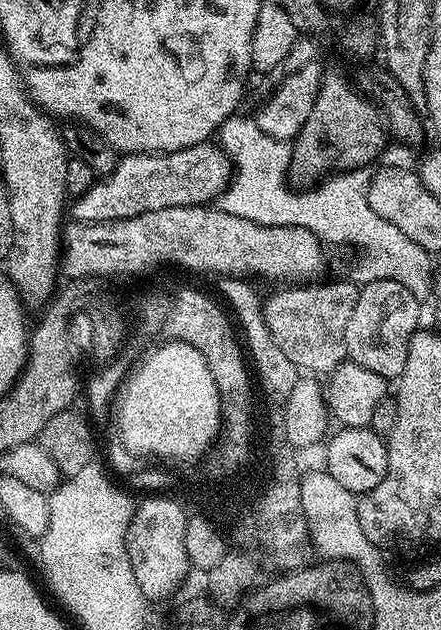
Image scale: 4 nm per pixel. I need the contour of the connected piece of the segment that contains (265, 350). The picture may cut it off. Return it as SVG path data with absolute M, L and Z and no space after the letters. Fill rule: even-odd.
M225 276L220 279L220 282L221 294L229 301L229 304L227 303L228 309L239 327L239 334L243 339L244 349L251 359L251 366L255 371L256 381L258 383L261 381L261 390L271 401L277 402L277 404L285 403L289 398L291 388L295 388L299 371L295 364L291 364L291 360L287 360L287 356L281 351L279 344L275 344L275 340L271 340L271 332L265 326L263 317L262 295L257 295L257 290L253 287L256 285L244 278ZM239 325L241 325L241 328Z

